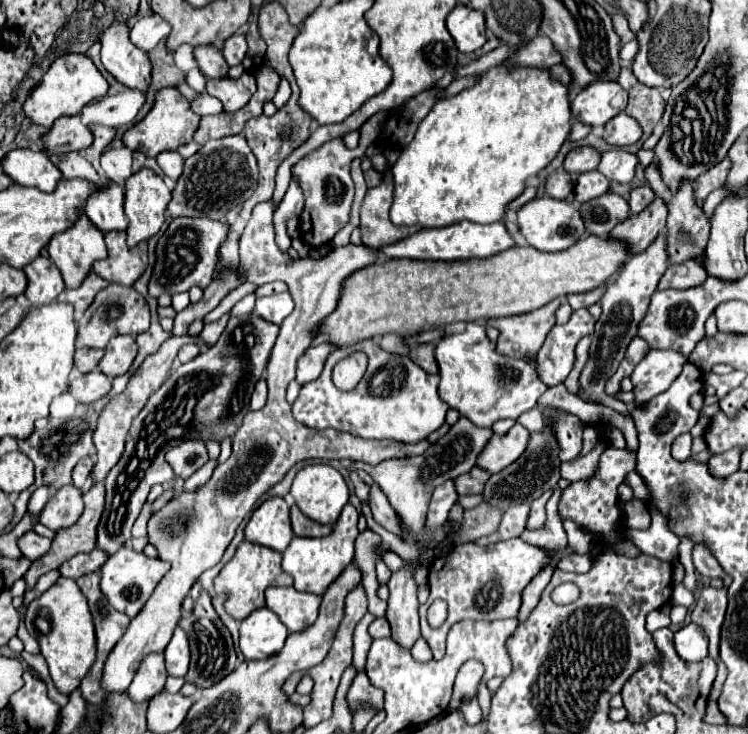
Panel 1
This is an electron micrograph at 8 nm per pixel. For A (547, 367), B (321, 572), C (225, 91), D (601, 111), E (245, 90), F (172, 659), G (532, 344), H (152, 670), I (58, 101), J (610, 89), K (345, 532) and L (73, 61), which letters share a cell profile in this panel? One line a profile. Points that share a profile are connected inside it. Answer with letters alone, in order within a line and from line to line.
A
B K
C E
D J
F
G
H
I L

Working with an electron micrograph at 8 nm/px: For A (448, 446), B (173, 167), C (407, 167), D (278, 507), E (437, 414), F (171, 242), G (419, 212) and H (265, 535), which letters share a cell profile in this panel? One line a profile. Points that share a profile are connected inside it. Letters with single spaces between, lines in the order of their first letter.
A
B
C G
D H
E
F

